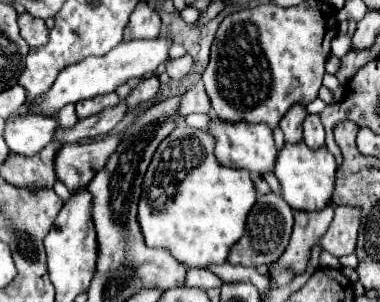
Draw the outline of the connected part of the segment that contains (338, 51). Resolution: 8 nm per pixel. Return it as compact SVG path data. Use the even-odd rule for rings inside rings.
M351 21L349 27L350 32L348 32L346 35L337 35L331 42L331 54L340 59L346 55L351 48L351 37L354 30L356 30L356 23Z

